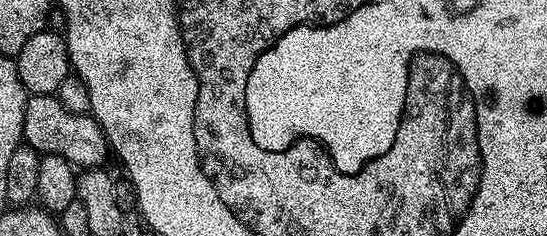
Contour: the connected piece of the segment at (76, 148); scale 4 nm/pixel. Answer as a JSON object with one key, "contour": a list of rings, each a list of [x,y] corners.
{"contour":[[[34,94],[25,102],[22,141],[42,154],[61,155],[78,169],[96,169],[104,165],[103,160],[109,156],[109,145],[104,132],[97,121],[89,114],[69,112],[56,95]]]}

